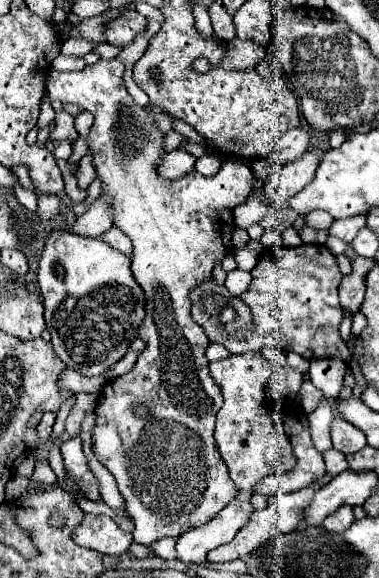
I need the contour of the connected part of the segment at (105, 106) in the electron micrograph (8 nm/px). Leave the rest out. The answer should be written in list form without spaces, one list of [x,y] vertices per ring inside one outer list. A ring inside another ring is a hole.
[[[115,58],[99,60],[95,66],[85,66],[81,72],[65,74],[51,70],[49,94],[63,104],[79,104],[95,118],[87,136],[87,146],[93,152],[93,166],[103,186],[101,196],[105,196],[113,206],[113,224],[133,242],[131,272],[145,292],[147,316],[139,328],[145,350],[139,354],[129,374],[103,386],[95,410],[97,424],[93,428],[93,454],[115,476],[127,514],[135,522],[135,542],[149,546],[159,538],[179,536],[209,522],[239,492],[227,474],[227,466],[213,438],[213,418],[221,408],[221,388],[209,376],[209,362],[205,358],[209,340],[205,330],[191,316],[189,294],[197,284],[213,276],[213,264],[221,262],[231,248],[231,234],[235,230],[233,210],[251,194],[253,172],[241,162],[228,161],[212,177],[191,172],[177,180],[165,180],[157,174],[157,164],[167,154],[161,146],[165,134],[157,128],[155,118],[147,108],[135,106],[123,86],[123,64]],[[137,404],[147,406],[149,414],[139,416],[135,412]]]

